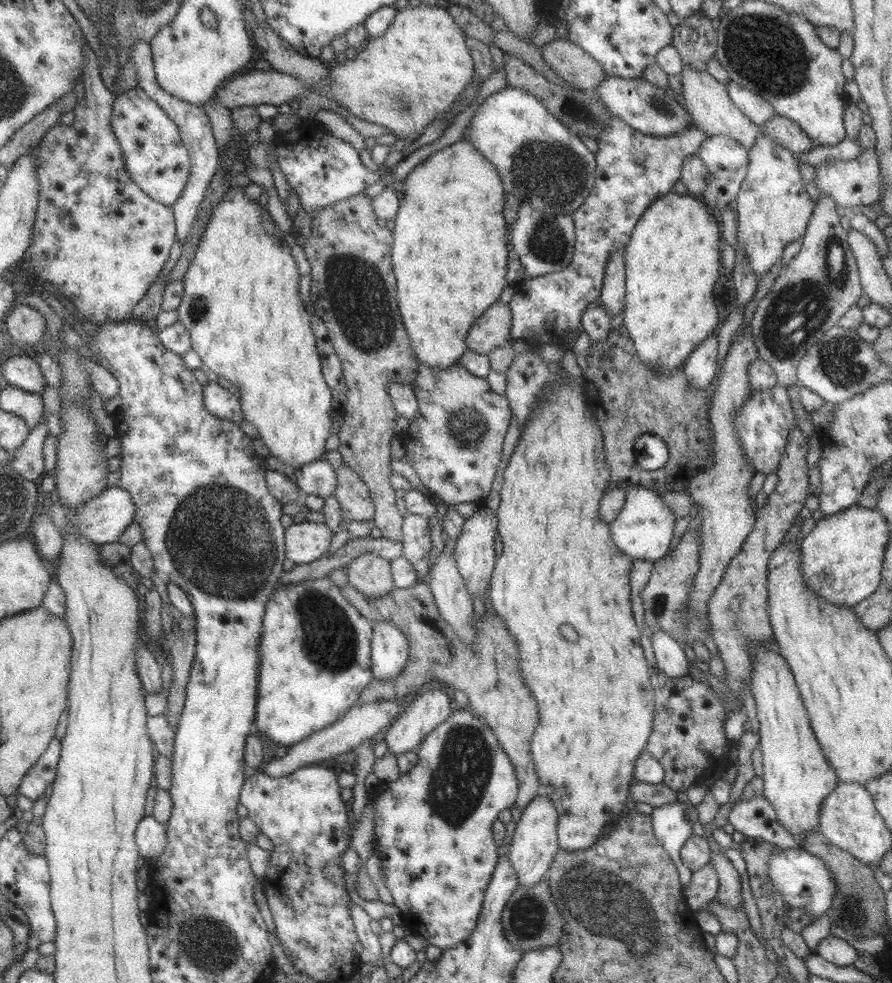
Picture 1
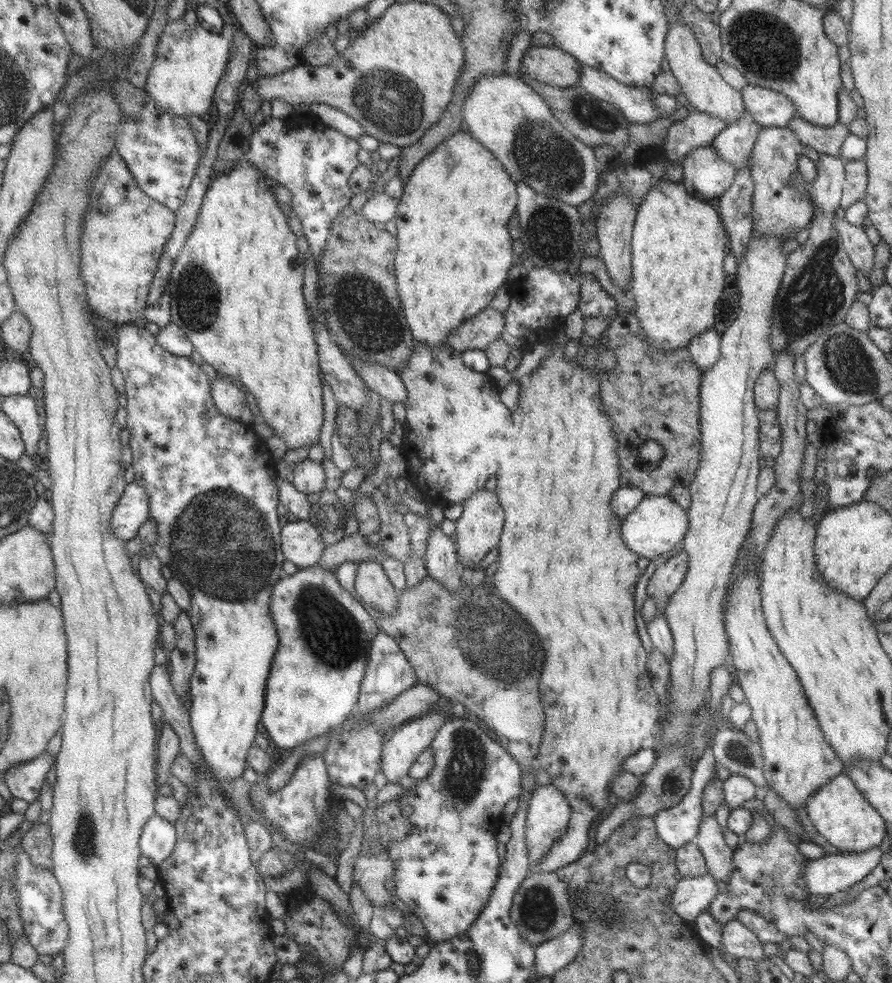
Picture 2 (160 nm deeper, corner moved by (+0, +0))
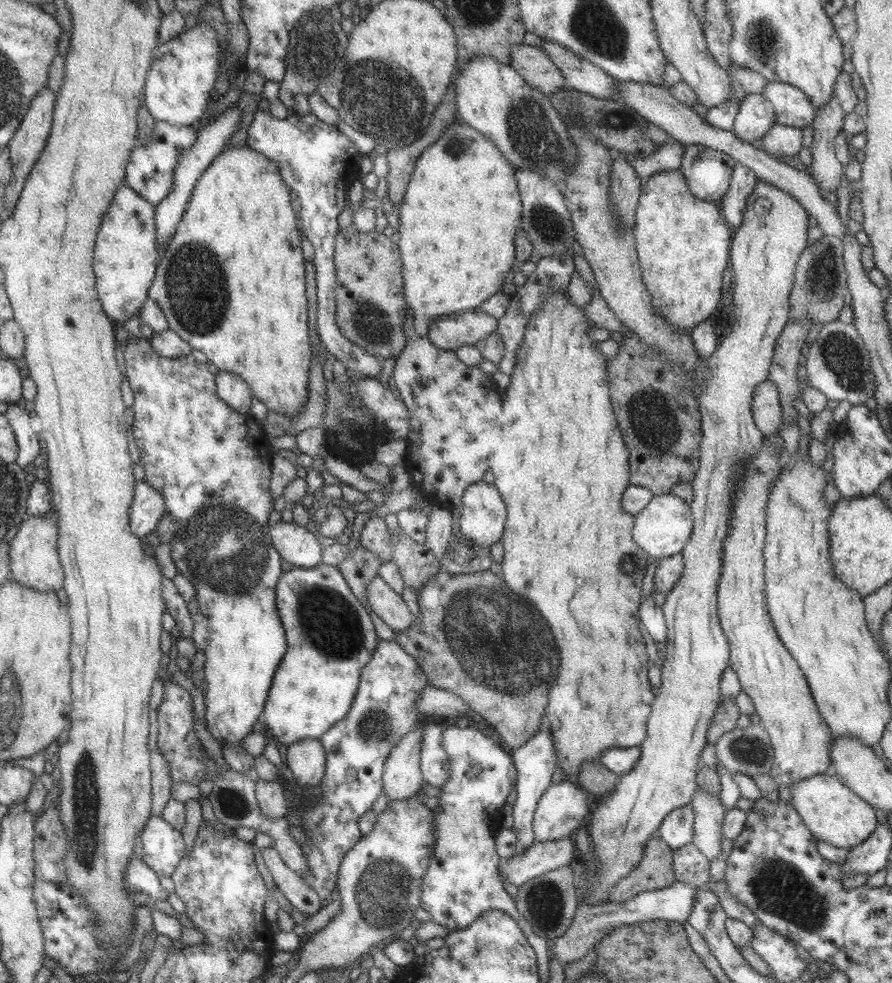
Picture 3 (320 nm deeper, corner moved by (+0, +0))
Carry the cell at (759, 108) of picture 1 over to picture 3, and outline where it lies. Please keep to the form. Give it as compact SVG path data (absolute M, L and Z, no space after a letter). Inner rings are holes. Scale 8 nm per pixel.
M767 81L760 96L773 107L775 124L802 129L812 123L816 110L794 86Z

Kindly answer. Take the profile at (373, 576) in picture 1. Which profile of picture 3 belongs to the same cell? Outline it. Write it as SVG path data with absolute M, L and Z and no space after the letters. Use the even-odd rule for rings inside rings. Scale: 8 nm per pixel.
M375 577L366 586L366 598L372 610L394 632L405 630L412 625L413 615L406 602L383 579Z

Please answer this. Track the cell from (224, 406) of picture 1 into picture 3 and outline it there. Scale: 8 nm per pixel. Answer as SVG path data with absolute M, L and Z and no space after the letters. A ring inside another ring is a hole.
M219 371L214 376L217 396L225 402L229 408L236 410L241 414L249 413L252 390L249 385L237 374L231 374L225 371Z

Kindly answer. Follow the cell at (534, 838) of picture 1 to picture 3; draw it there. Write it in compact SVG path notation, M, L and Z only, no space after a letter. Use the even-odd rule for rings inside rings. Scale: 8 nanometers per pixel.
M573 780L552 783L539 798L532 817L534 841L537 844L547 844L549 841L573 836L577 828L583 825L583 818L588 813L587 794Z

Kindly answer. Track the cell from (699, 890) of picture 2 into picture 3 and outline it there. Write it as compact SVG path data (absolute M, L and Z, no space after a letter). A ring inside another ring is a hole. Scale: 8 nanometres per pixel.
M675 881L672 885L662 889L644 890L623 903L607 901L595 906L579 904L569 929L554 939L553 954L555 954L555 958L560 964L564 965L585 956L589 948L597 944L608 932L617 929L617 927L653 920L665 920L683 924L683 922L687 922L687 916L691 914L694 894L697 889L699 887Z

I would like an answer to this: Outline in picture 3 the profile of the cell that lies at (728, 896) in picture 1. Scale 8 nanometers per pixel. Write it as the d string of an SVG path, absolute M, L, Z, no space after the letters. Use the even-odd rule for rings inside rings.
M699 789L693 793L693 798L688 803L693 811L693 837L691 843L700 851L707 860L724 859L721 853L721 839L723 840L722 827L726 814L719 796L701 792Z

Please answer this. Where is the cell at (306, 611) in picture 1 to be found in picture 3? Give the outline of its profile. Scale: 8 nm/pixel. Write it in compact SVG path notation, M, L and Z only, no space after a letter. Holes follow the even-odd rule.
M319 563L317 566L310 567L309 569L292 567L288 572L282 572L275 587L275 594L276 609L278 610L286 638L286 651L279 666L275 669L275 674L273 675L262 713L265 717L264 724L269 734L271 734L275 740L289 746L304 738L319 739L327 729L331 728L337 721L340 721L345 716L345 713L349 710L353 702L353 697L359 684L361 669L371 658L372 652L375 650L380 638L375 634L375 629L373 629L373 624L371 623L371 615L367 613L368 610L364 606L361 606L361 603L350 591L343 576L337 571L337 568L333 566Z

